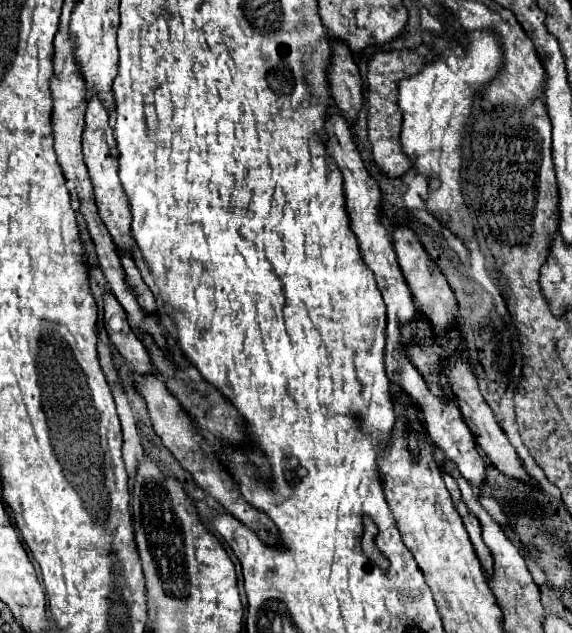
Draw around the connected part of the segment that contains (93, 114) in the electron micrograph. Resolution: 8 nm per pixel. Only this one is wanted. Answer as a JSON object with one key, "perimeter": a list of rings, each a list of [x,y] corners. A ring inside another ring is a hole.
{"perimeter":[[[92,94],[88,100],[86,126],[84,126],[84,134],[82,134],[82,150],[84,150],[84,162],[88,166],[90,180],[94,184],[100,218],[106,224],[116,246],[124,252],[132,252],[132,240],[128,236],[132,216],[130,216],[128,198],[118,180],[118,150],[116,150],[116,142],[114,142],[114,134],[112,134],[112,126],[110,126],[110,114],[108,114],[106,104],[100,102],[100,98],[96,98],[96,94]]]}

